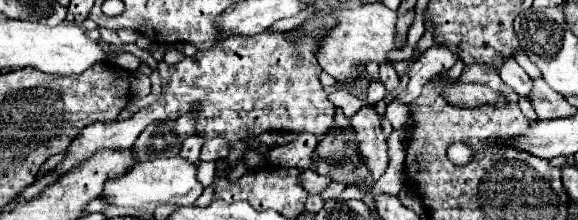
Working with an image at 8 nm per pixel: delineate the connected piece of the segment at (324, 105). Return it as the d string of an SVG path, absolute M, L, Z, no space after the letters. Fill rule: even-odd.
M325 16L317 22L305 24L307 38L299 42L287 42L283 34L261 32L259 36L229 36L221 44L211 46L209 50L199 50L193 58L185 58L179 64L171 66L169 86L163 88L161 98L165 104L153 102L143 108L129 120L119 120L113 124L91 124L83 128L79 136L67 148L65 158L41 180L35 180L31 186L19 192L17 202L33 200L41 194L43 188L53 184L59 176L71 172L89 160L95 152L107 150L129 150L137 136L155 120L177 120L197 104L197 124L195 134L203 138L223 136L229 142L247 140L263 132L311 132L315 136L325 136L333 124L335 106L329 102L321 82L321 66L315 58L319 38L325 34L325 28L331 26L333 16Z

